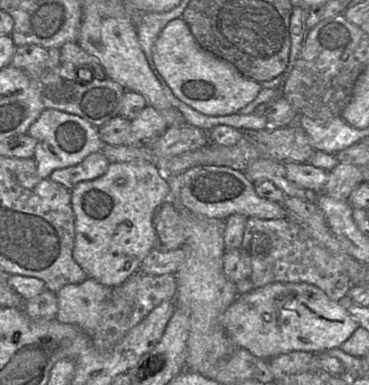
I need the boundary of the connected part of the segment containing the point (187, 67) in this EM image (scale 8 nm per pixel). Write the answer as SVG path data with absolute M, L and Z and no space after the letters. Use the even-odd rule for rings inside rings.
M181 17L171 20L160 33L153 47L153 60L173 94L206 115L236 114L252 102L262 89L259 82L244 76L232 63L202 48Z

